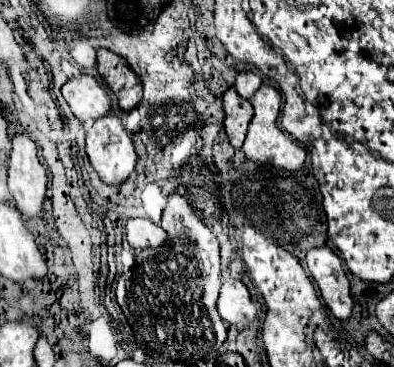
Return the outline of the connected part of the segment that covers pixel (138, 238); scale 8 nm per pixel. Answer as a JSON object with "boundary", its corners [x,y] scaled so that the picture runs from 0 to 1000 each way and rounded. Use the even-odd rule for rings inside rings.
{"boundary":[[[340,594],[320,610],[320,649],[340,676],[371,676],[371,670],[401,676],[416,665],[421,632],[371,594]]]}

